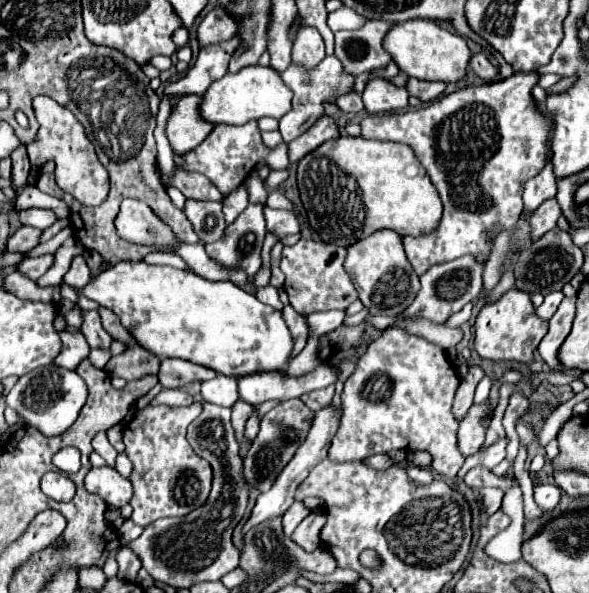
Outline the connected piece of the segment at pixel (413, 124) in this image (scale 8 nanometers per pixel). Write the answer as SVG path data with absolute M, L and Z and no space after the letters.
M514 73L512 77L498 81L494 85L464 87L442 99L420 107L416 111L392 113L392 115L366 115L360 121L360 137L378 139L378 141L396 141L412 147L416 159L428 171L440 199L444 205L444 215L438 229L424 237L404 237L404 249L408 261L412 263L418 275L426 273L436 263L446 263L468 253L476 253L482 261L490 255L490 233L496 231L494 225L500 225L502 231L510 229L522 209L522 187L526 179L532 179L546 163L546 131L552 131L550 117L540 109L534 111L536 103L532 99L532 87L538 83L534 73Z

